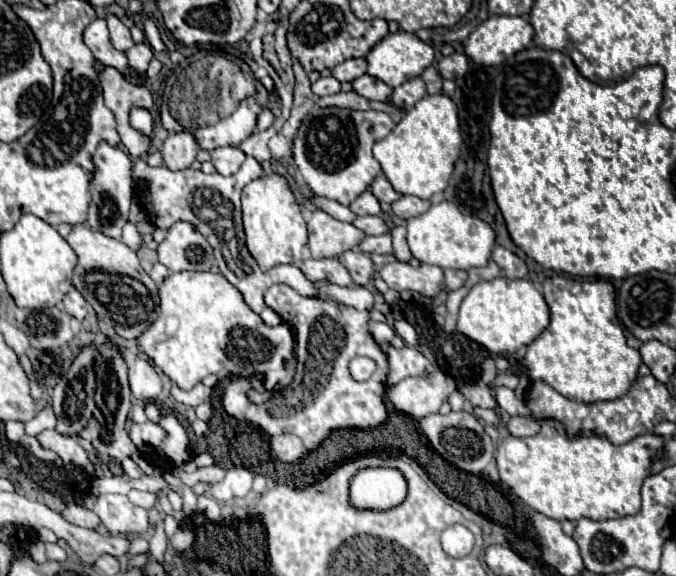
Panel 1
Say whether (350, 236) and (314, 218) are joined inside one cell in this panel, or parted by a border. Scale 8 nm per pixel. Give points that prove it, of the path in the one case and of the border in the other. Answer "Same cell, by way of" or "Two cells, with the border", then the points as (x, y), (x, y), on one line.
Same cell, by way of (330, 232)

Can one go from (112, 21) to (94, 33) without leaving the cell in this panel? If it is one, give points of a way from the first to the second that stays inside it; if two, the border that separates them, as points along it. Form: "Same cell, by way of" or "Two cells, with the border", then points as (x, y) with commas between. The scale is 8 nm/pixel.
Two cells, with the border (106, 19), (106, 25), (109, 31), (111, 44), (117, 50), (120, 50), (124, 53)

